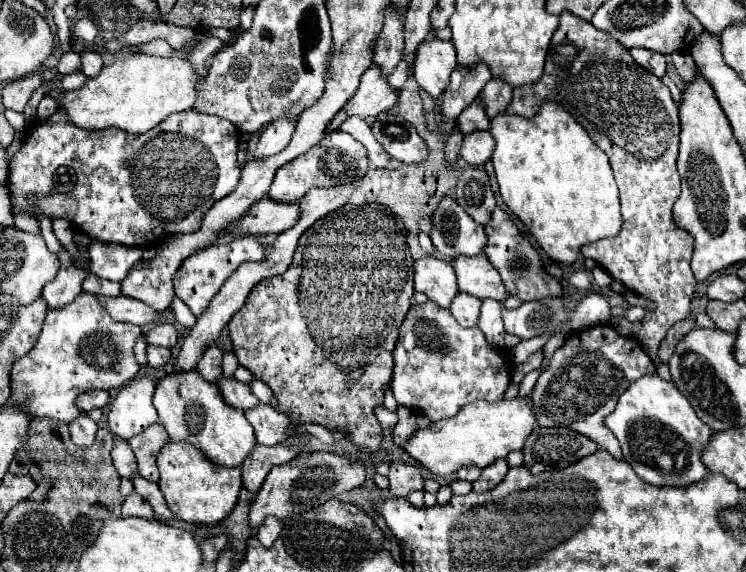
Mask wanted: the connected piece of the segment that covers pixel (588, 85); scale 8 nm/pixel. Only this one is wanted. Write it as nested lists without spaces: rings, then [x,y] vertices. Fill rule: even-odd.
[[[572,13],[560,15],[544,71],[538,83],[514,89],[514,99],[506,113],[528,119],[540,111],[540,105],[554,101],[564,107],[586,129],[598,149],[608,155],[620,189],[624,225],[616,237],[586,245],[582,255],[594,259],[634,293],[656,303],[654,313],[646,311],[638,333],[642,349],[656,361],[666,331],[676,321],[692,315],[690,299],[696,291],[690,269],[694,239],[684,229],[678,229],[672,219],[672,205],[680,193],[680,177],[676,171],[680,133],[678,105],[670,89],[658,77],[642,69],[622,43]]]

